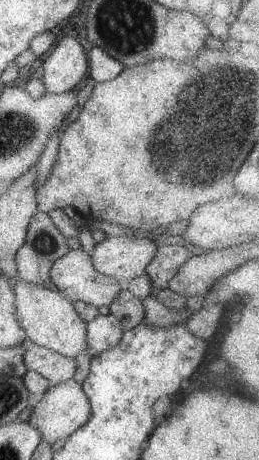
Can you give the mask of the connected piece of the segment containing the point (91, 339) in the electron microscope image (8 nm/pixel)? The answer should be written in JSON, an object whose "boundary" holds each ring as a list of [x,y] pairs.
{"boundary":[[[105,310],[91,319],[85,328],[87,347],[96,351],[96,354],[114,347],[124,333],[120,321]]]}

